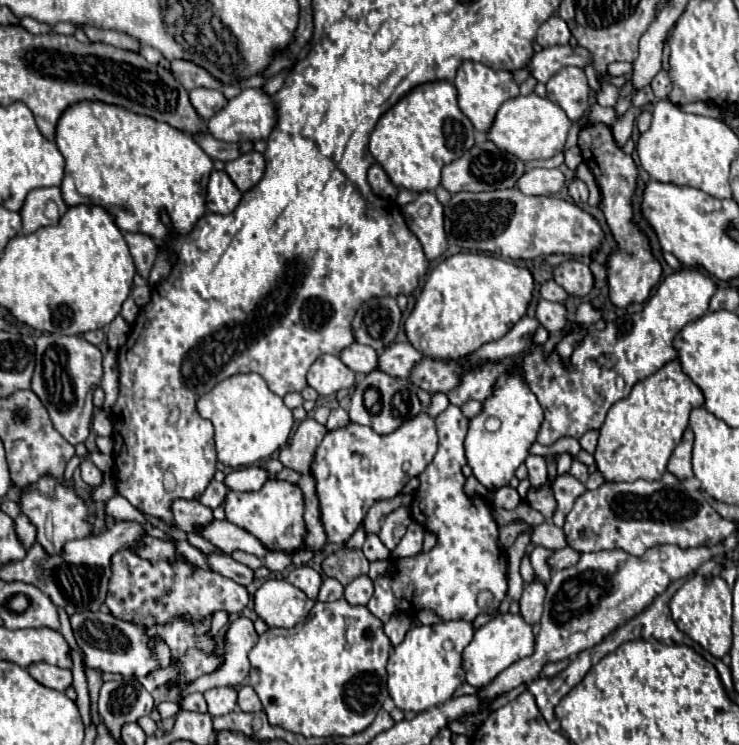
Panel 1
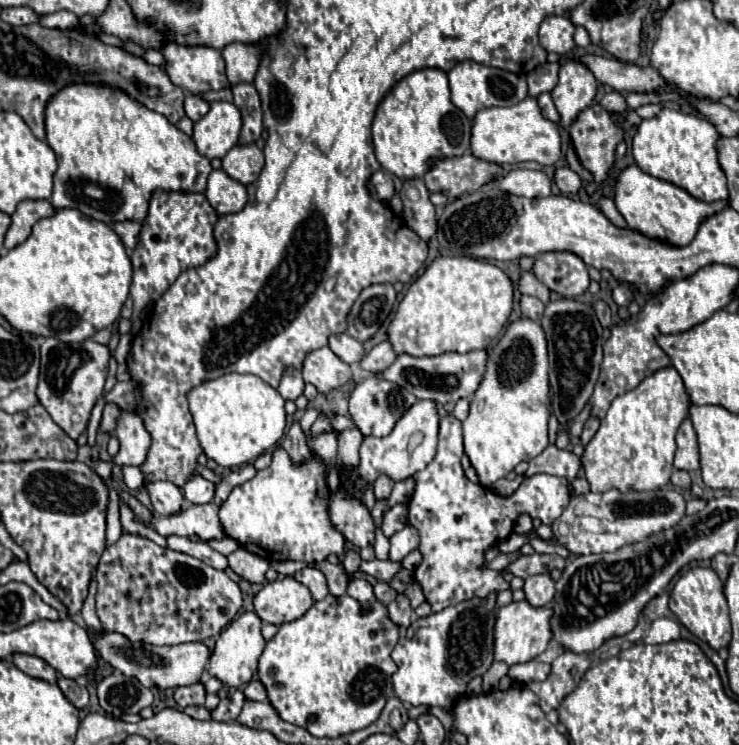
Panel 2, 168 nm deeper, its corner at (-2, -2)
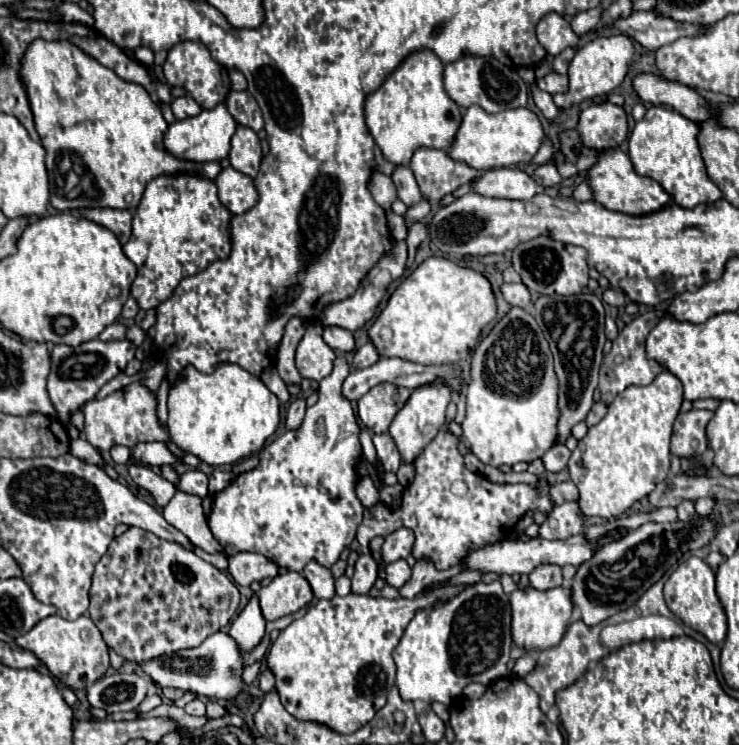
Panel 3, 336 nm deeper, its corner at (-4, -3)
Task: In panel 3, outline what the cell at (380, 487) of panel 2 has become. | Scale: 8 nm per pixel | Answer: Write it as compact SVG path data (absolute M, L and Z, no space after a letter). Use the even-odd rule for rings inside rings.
M389 434L373 436L373 444L377 448L377 456L381 460L381 466L385 472L397 472L401 466L401 456L397 454L397 448L393 446L393 440Z

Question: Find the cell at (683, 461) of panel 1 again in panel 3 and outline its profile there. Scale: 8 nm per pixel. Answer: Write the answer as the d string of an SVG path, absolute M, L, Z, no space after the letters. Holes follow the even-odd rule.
M689 410L679 412L673 424L671 436L671 454L677 458L695 460L707 450L707 436L705 426L711 420L713 412L709 410Z

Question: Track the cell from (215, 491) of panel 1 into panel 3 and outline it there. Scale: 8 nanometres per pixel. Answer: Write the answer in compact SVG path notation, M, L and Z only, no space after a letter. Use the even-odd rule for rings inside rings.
M191 470L191 472L185 472L181 476L181 482L177 486L179 490L187 492L187 494L195 494L199 498L207 498L209 496L209 478L201 472L201 470Z

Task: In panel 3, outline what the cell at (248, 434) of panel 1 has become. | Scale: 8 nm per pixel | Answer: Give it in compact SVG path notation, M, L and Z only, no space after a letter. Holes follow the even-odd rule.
M223 364L213 374L185 368L185 380L169 390L169 434L173 442L211 466L229 466L259 452L279 426L279 400L261 378L235 364Z

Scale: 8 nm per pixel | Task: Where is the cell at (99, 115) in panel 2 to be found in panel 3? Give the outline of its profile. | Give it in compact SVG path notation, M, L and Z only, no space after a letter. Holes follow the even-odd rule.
M33 42L25 52L21 78L25 78L25 86L29 90L35 128L41 136L41 144L47 150L45 162L51 186L51 206L59 212L79 212L87 208L115 208L133 212L133 208L137 208L141 202L147 182L157 176L197 174L203 178L216 178L219 170L222 170L219 162L199 164L191 160L179 160L169 154L163 146L163 136L169 124L147 90L139 84L121 80L113 70L85 56L69 42Z

